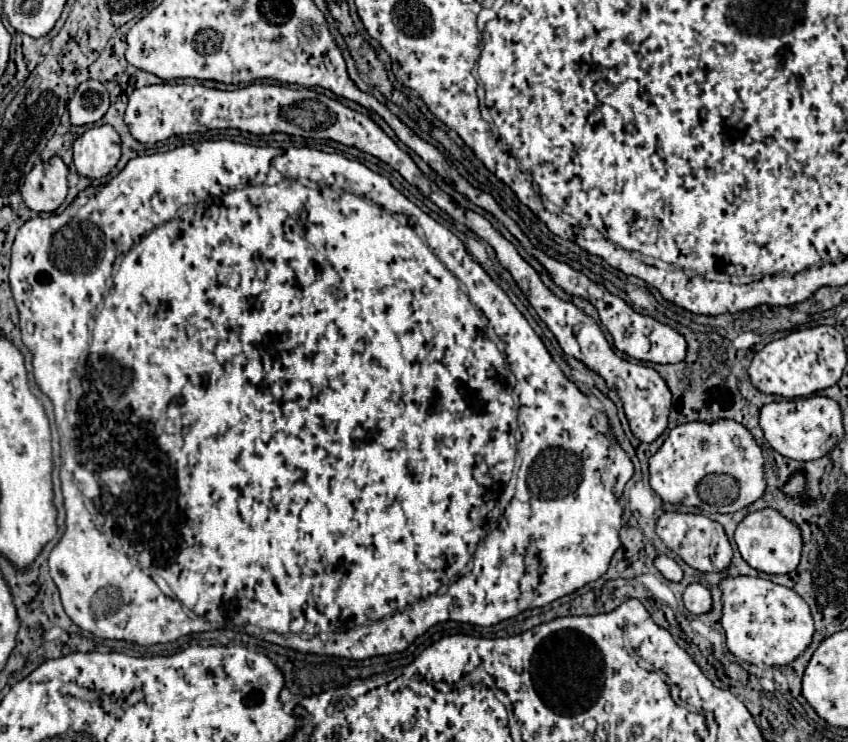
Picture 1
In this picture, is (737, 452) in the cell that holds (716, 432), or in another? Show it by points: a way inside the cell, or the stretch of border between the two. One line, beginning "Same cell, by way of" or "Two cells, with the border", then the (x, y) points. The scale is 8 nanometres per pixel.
Same cell, by way of (724, 440)

